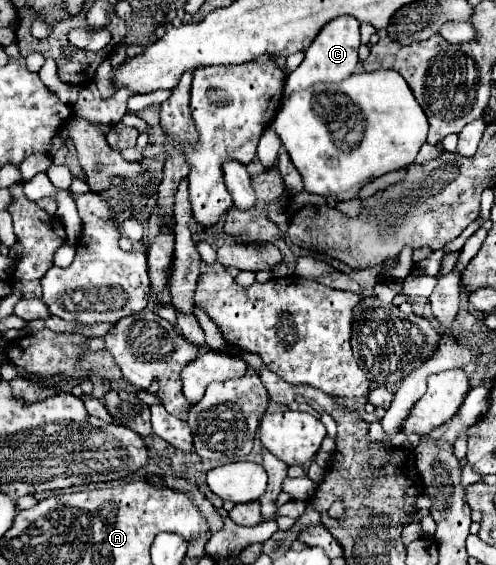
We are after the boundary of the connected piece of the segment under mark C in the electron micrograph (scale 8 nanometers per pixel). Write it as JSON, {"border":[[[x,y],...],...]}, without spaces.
{"border":[[[338,16],[330,20],[306,50],[302,64],[286,78],[284,97],[288,97],[290,92],[310,88],[318,82],[340,82],[350,74],[354,74],[358,66],[358,46],[360,46],[360,22],[356,18]]]}

